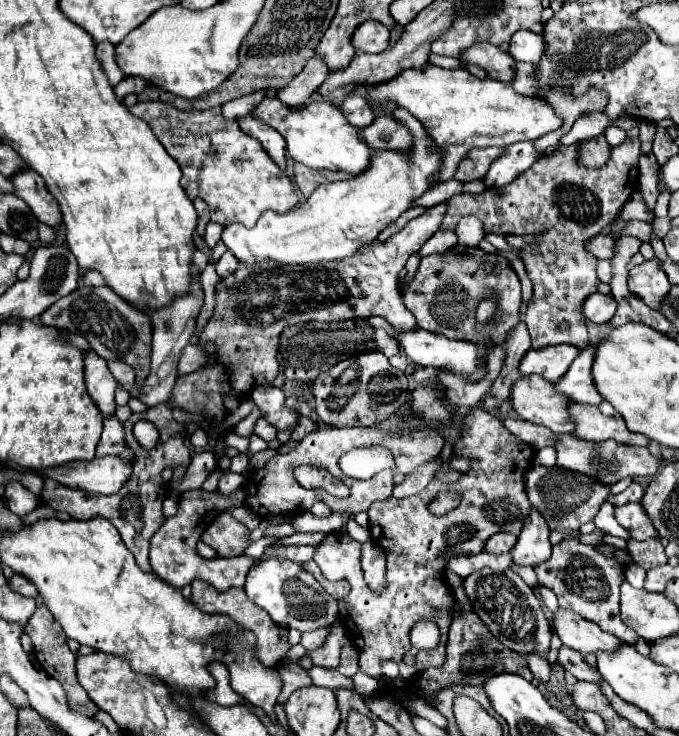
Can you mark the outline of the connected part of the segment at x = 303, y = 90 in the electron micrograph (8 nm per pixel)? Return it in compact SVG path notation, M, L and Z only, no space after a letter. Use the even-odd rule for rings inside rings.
M313 57L313 59L307 61L307 65L295 77L295 81L289 81L283 89L277 91L277 97L287 107L303 107L303 105L309 103L309 97L313 95L317 85L323 83L327 73L329 73L327 65L323 65L323 61Z

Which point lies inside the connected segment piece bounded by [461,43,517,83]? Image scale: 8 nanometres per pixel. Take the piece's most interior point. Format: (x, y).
(499, 64)

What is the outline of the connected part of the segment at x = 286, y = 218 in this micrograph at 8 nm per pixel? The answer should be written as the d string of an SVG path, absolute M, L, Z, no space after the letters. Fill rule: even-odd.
M397 107L393 115L411 129L411 161L401 159L399 153L375 151L371 167L365 173L359 173L349 181L321 185L301 207L295 207L289 213L279 215L275 211L265 211L251 229L241 223L227 225L221 233L221 241L235 259L247 267L265 261L277 265L309 265L343 259L355 253L355 249L375 241L389 223L393 223L403 211L411 209L411 201L431 189L431 179L441 165L441 151L433 139L429 139L417 117L401 107Z

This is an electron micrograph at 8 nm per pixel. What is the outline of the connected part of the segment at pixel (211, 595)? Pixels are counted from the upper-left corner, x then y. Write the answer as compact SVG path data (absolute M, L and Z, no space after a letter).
M195 579L191 583L191 587L193 587L191 601L195 603L195 607L203 609L205 613L223 613L223 615L229 615L239 625L243 625L245 629L249 629L249 631L255 633L255 637L257 637L257 655L259 655L259 659L261 659L263 665L277 667L285 659L287 651L291 649L291 645L287 641L287 629L285 627L279 627L277 623L273 623L271 617L267 615L267 611L259 609L255 603L251 603L247 599L247 595L245 595L243 589L229 589L227 593L219 593L213 585L209 585L209 583L201 581L201 579Z

